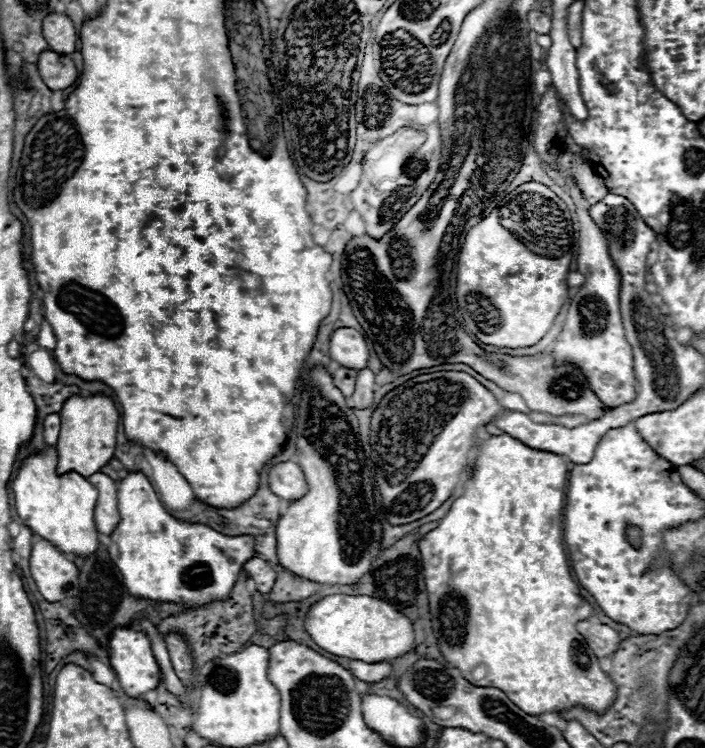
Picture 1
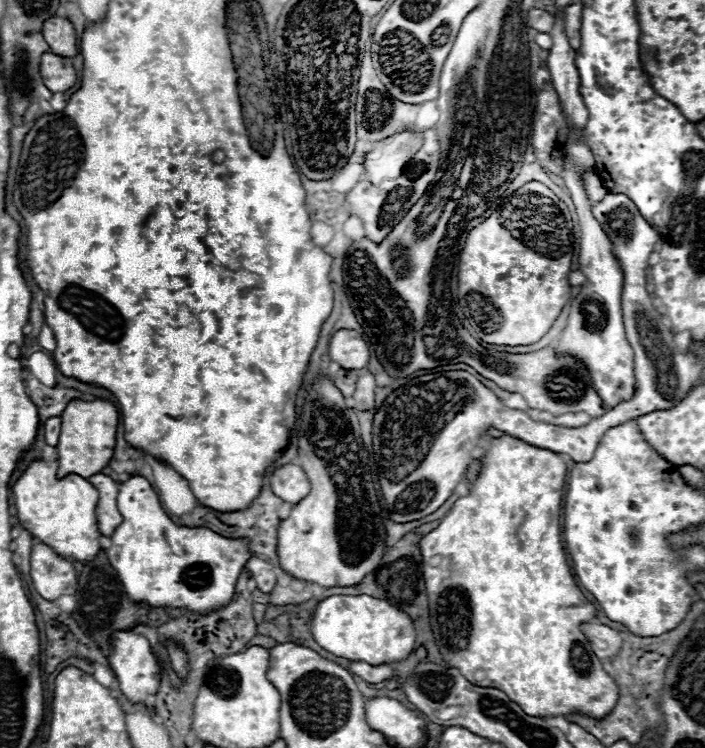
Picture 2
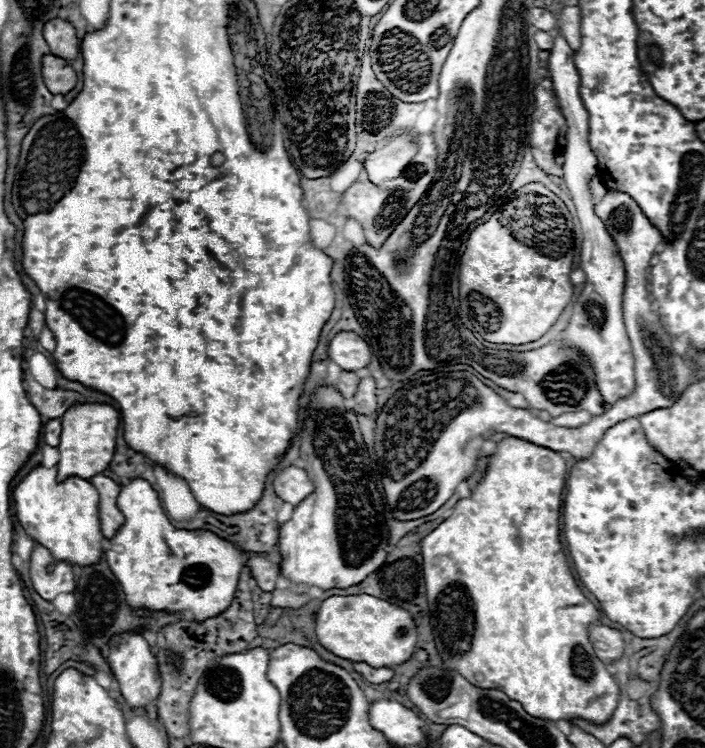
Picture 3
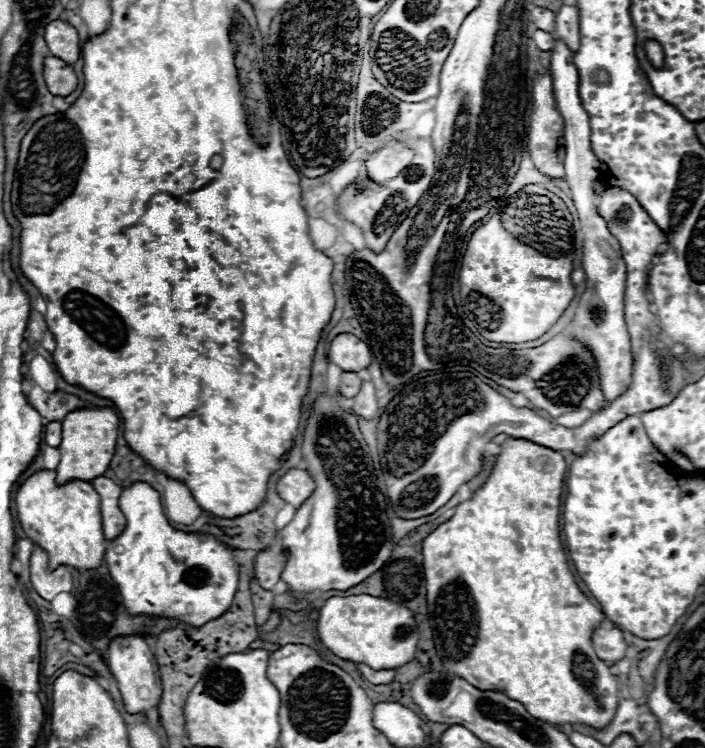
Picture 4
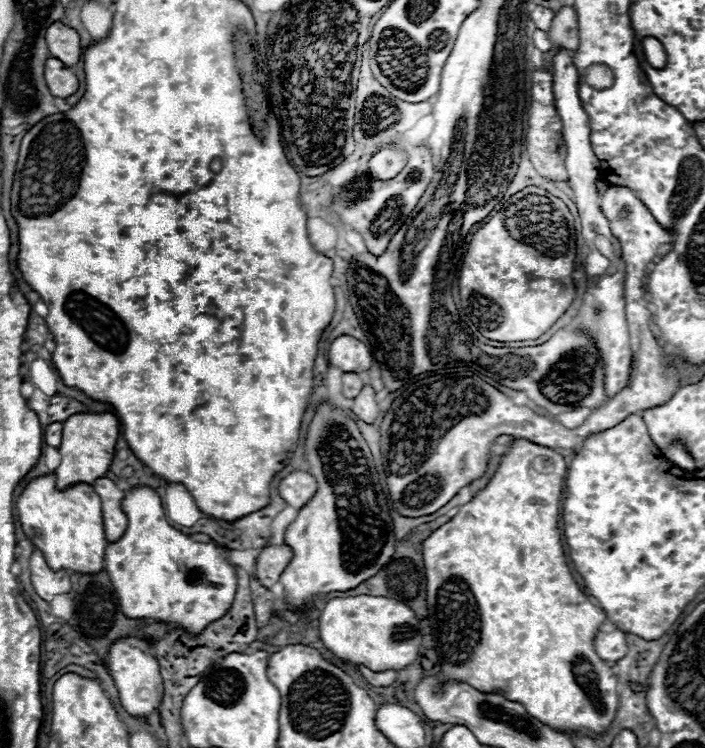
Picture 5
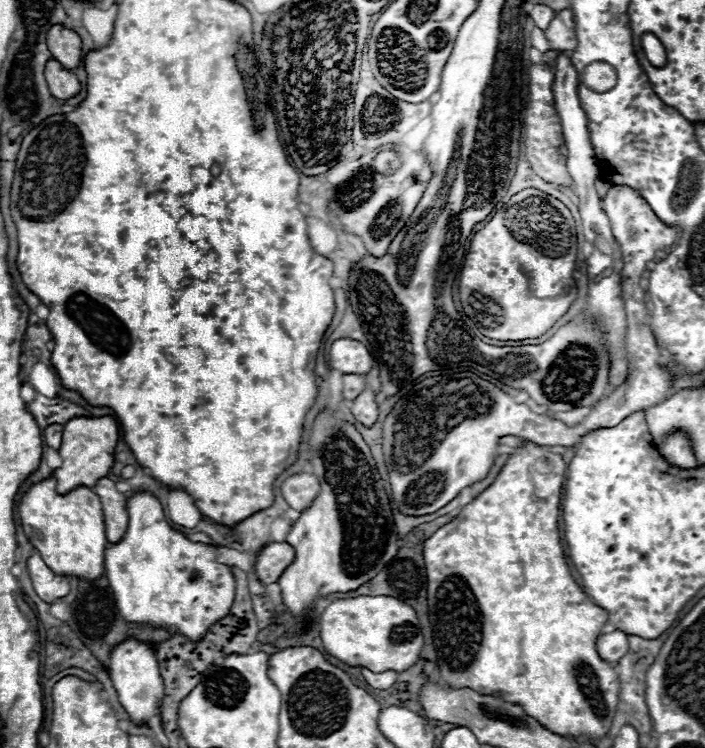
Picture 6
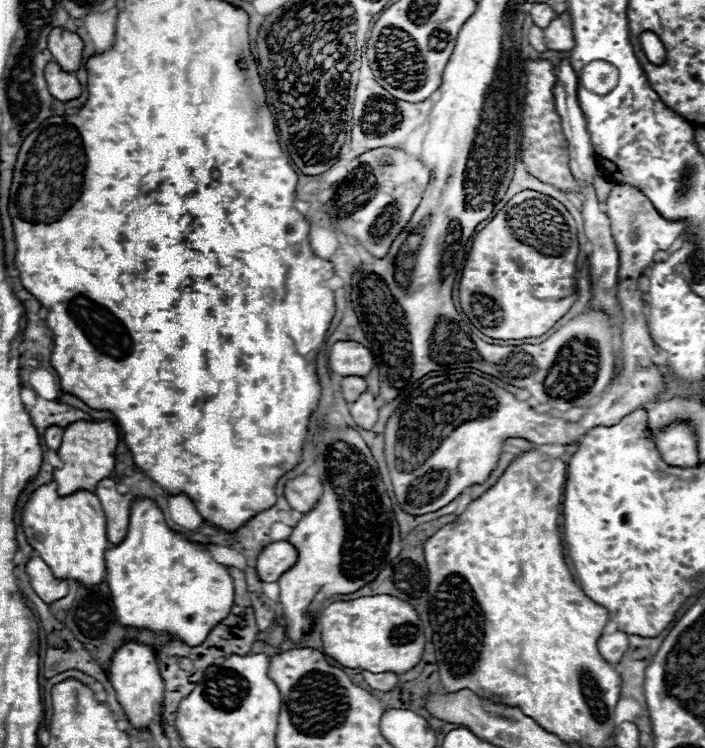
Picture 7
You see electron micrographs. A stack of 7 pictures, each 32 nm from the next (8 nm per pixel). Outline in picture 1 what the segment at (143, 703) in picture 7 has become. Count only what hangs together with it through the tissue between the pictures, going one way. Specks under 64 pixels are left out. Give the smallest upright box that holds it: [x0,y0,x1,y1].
[110,628,160,698]

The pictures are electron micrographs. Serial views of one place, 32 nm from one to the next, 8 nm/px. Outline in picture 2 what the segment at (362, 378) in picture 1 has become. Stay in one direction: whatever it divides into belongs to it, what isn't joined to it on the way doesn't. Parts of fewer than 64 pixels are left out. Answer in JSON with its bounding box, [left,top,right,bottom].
[354,372,376,412]

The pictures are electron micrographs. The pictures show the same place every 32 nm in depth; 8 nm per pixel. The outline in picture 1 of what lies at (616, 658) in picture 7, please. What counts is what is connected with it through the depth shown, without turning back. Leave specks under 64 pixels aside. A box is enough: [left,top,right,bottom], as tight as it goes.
[578,618,620,658]

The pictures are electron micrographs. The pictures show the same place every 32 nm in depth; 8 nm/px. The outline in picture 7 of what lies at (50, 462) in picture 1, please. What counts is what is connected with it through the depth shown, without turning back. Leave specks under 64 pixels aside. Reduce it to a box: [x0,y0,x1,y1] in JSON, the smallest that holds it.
[22,482,110,588]

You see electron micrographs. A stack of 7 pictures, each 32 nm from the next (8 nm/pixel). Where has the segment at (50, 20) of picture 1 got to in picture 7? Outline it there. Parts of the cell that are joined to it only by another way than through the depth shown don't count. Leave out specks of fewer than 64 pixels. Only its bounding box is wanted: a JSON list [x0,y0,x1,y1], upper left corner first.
[48,28,84,72]

